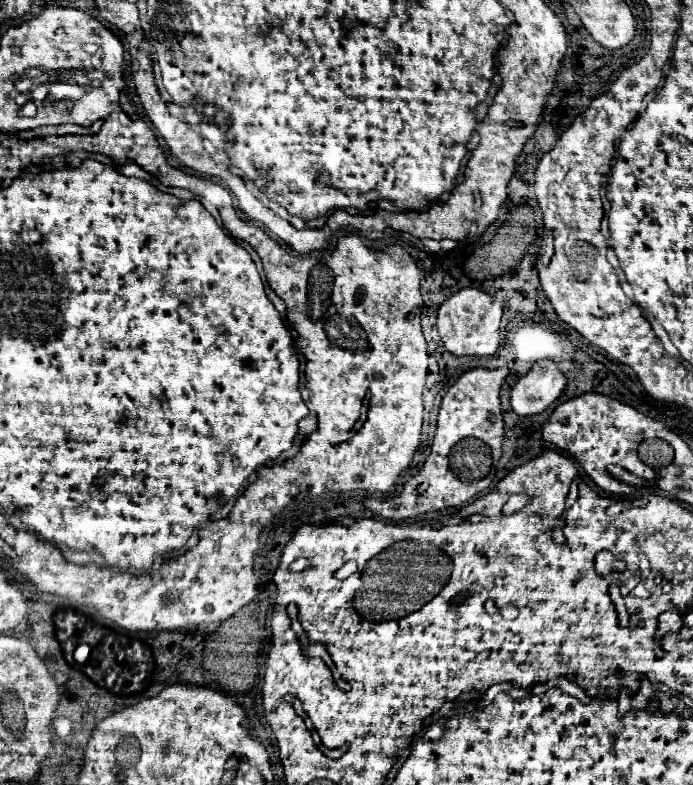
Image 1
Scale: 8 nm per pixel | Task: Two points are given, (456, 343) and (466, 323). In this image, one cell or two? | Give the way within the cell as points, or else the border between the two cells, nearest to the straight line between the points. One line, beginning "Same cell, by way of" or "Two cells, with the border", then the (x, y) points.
Same cell, by way of (461, 332)

